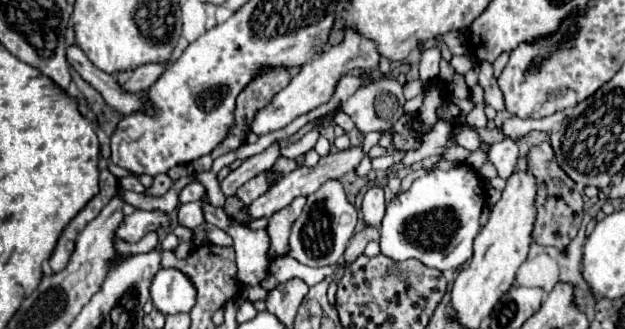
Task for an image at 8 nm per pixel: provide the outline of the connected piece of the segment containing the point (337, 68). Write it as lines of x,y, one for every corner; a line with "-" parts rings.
346,30
342,44
332,46
328,52
316,54
308,64
304,64
300,68
300,72
290,80
290,84
270,100
270,104
266,104
262,110
258,110
254,114
254,120
250,124
250,132
268,134
268,132
276,132
276,130
288,126
300,114
306,114
312,108
328,102
332,98
336,82
346,72
350,72
354,68
372,72
378,68
378,62
380,62
380,56
376,52
376,46
372,46
372,42
368,42
368,38
360,38
360,34
356,34
354,30

